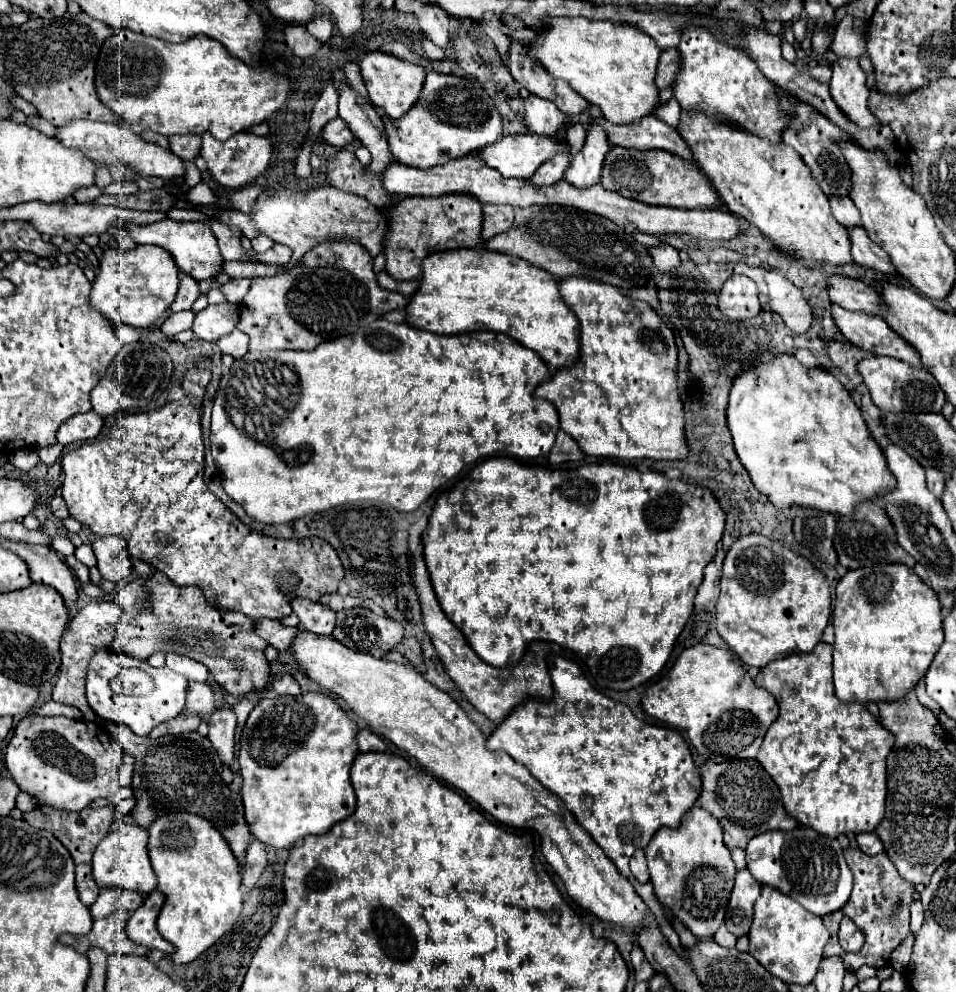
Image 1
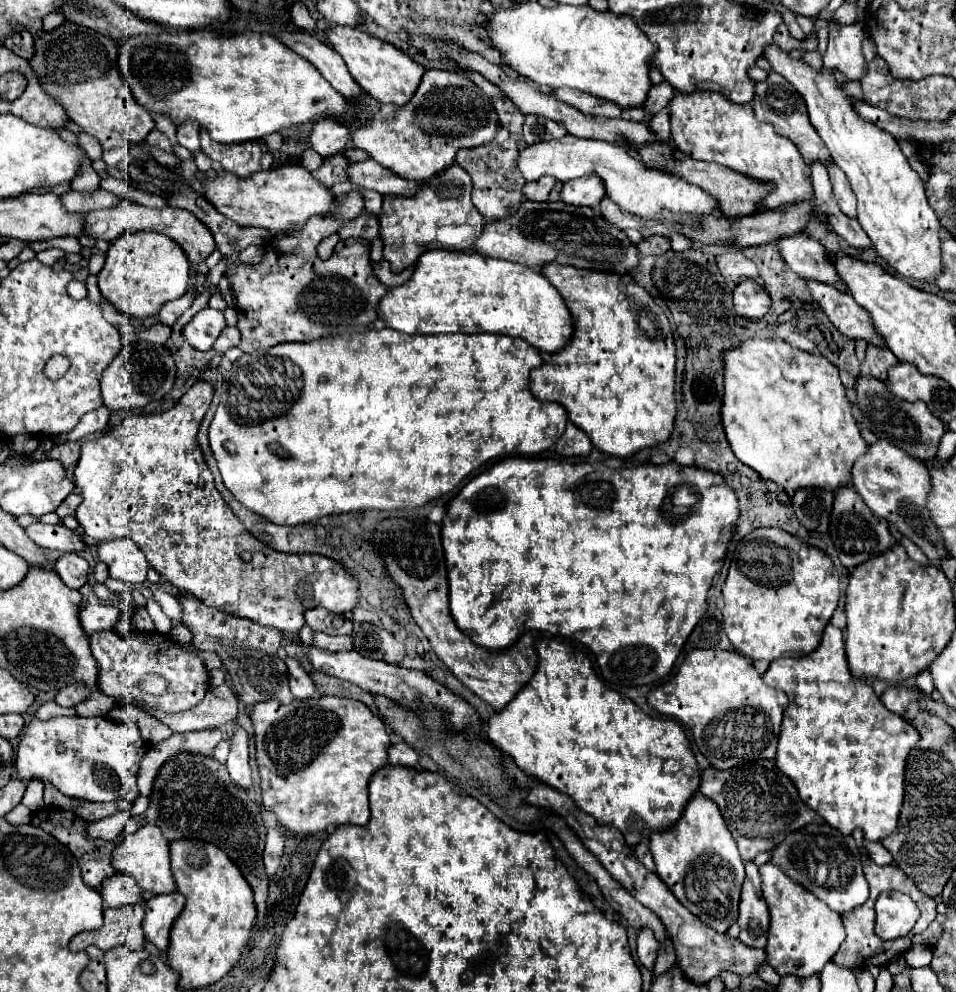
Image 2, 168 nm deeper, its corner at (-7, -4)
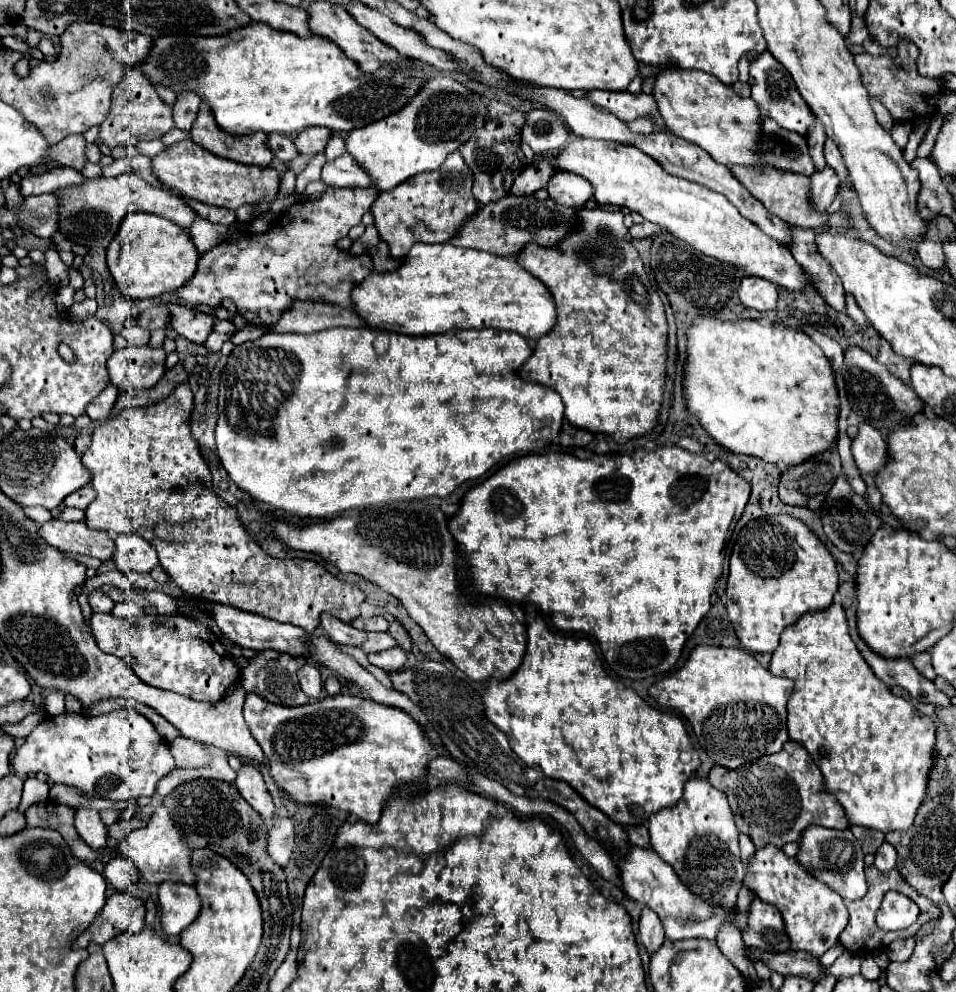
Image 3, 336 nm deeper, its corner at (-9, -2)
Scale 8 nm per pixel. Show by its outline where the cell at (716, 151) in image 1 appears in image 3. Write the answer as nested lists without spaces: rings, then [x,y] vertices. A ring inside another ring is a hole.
[[[664,69],[656,75],[654,81],[654,99],[658,103],[658,109],[662,113],[662,117],[666,119],[666,125],[670,127],[670,131],[686,141],[692,141],[696,145],[700,145],[704,151],[710,153],[710,157],[716,163],[722,163],[726,167],[732,165],[758,165],[760,157],[752,151],[754,147],[754,139],[758,139],[758,131],[760,131],[760,123],[762,123],[762,115],[758,111],[758,105],[752,99],[742,99],[738,97],[732,87],[718,83],[718,79],[714,75],[706,75],[702,71],[686,71],[686,69]]]

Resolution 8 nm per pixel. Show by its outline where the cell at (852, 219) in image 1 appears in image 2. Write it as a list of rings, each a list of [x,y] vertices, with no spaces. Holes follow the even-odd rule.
[[[836,165],[828,167],[828,173],[830,173],[830,181],[832,181],[832,187],[834,187],[834,195],[836,195],[836,201],[842,209],[844,215],[848,215],[850,219],[856,217],[856,197],[848,185],[848,179],[844,177],[844,173],[840,169],[836,169]]]

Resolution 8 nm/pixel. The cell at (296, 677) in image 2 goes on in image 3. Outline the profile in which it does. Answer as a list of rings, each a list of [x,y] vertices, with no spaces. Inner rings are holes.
[[[306,663],[304,667],[298,669],[298,681],[302,691],[310,697],[310,699],[318,699],[320,691],[322,691],[322,675],[318,671],[316,665]]]

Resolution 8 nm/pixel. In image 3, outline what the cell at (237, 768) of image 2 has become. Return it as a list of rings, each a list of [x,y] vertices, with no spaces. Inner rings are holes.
[[[244,763],[238,771],[238,777],[236,777],[234,785],[240,791],[240,795],[252,805],[252,809],[264,819],[264,823],[272,825],[276,807],[274,807],[272,795],[268,793],[268,789],[264,785],[264,779],[262,779],[260,771],[254,765]]]

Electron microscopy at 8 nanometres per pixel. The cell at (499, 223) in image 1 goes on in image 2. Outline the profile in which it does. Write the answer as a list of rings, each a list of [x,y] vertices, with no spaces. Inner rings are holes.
[[[500,127],[500,133],[496,133],[496,141],[490,141],[488,145],[480,145],[476,149],[464,149],[456,155],[456,163],[472,177],[472,203],[488,223],[508,219],[524,201],[522,187],[526,181],[516,169],[516,153],[518,143],[506,129]]]

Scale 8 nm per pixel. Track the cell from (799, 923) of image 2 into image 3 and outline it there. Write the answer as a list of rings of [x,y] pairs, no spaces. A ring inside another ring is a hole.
[[[776,845],[756,849],[746,869],[744,885],[758,899],[764,899],[782,913],[786,933],[790,935],[794,951],[810,951],[812,955],[822,957],[832,945],[838,943],[838,935],[848,923],[844,899],[834,893],[826,883],[818,881],[810,871],[806,871],[796,857],[784,855],[784,851]]]

